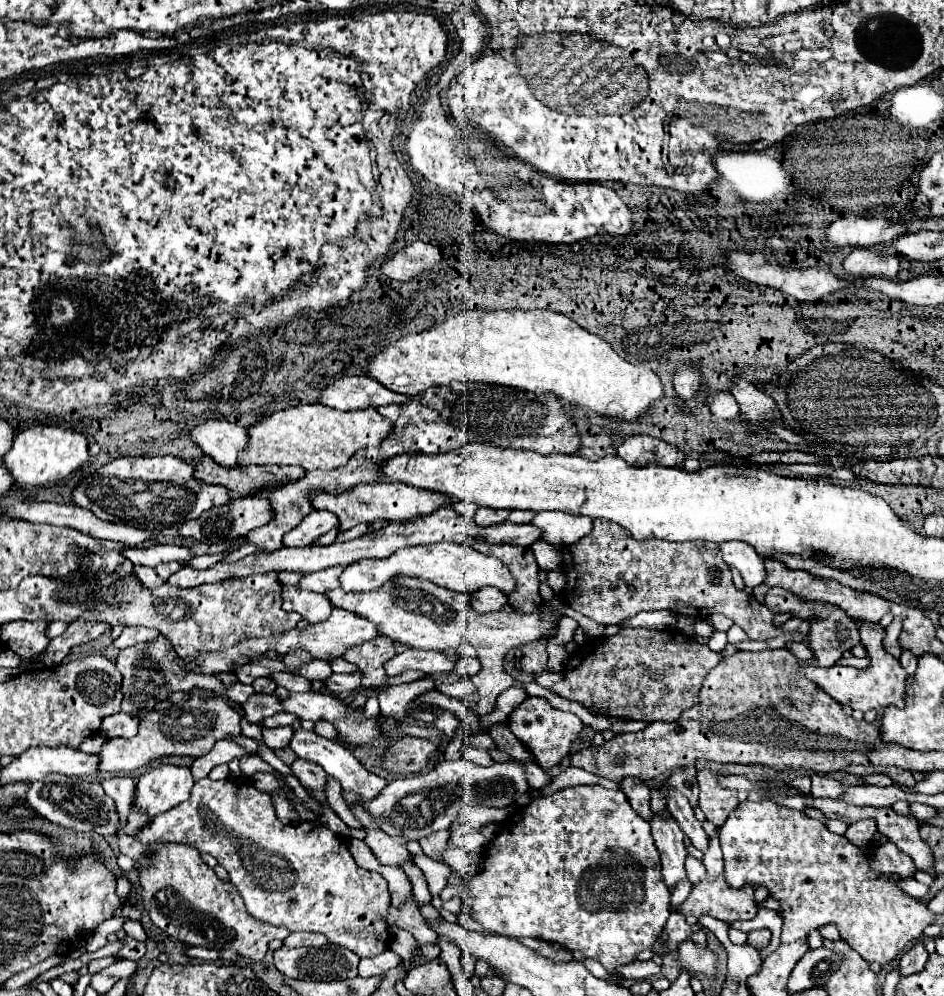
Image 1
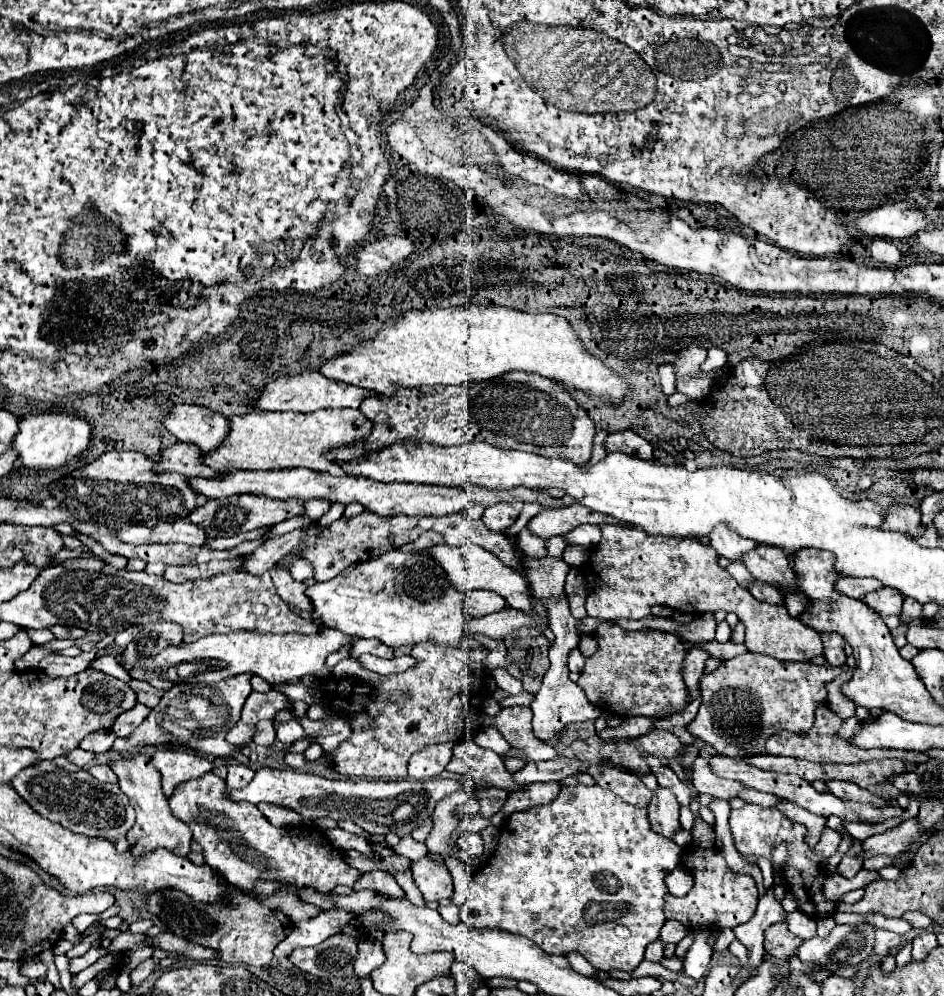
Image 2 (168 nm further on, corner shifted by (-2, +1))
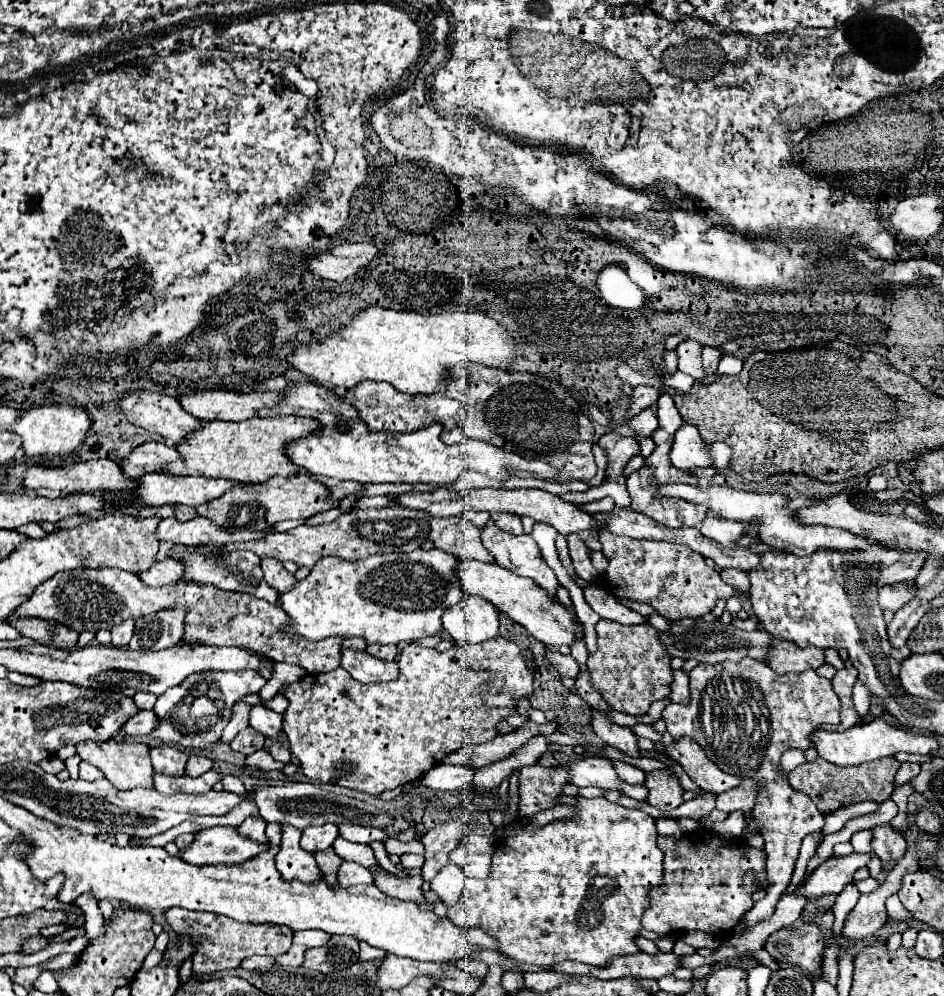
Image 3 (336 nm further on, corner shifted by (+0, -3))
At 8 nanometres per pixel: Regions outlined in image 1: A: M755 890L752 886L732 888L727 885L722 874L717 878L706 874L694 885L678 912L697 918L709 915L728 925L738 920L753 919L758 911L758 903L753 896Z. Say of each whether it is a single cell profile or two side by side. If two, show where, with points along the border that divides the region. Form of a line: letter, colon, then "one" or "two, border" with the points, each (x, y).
A: one

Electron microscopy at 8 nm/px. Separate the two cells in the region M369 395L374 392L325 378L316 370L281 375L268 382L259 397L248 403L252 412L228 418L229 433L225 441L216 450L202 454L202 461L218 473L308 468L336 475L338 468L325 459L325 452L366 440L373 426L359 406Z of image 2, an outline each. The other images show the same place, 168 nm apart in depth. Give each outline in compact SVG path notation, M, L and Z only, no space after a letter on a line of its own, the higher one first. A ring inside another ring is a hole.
M319 371L303 372L293 375L281 375L279 378L268 382L262 388L259 397L252 399L248 406L254 411L276 412L293 411L299 413L313 412L322 408L351 408L359 409L361 402L369 395L374 395L366 389L361 389L351 384L344 384L338 380L325 378Z
M322 408L313 412L254 411L228 418L229 433L225 441L207 454L202 461L218 473L232 471L272 471L291 468L308 468L314 472L338 474L334 462L325 459L325 452L349 443L364 441L372 422L365 418L361 409Z

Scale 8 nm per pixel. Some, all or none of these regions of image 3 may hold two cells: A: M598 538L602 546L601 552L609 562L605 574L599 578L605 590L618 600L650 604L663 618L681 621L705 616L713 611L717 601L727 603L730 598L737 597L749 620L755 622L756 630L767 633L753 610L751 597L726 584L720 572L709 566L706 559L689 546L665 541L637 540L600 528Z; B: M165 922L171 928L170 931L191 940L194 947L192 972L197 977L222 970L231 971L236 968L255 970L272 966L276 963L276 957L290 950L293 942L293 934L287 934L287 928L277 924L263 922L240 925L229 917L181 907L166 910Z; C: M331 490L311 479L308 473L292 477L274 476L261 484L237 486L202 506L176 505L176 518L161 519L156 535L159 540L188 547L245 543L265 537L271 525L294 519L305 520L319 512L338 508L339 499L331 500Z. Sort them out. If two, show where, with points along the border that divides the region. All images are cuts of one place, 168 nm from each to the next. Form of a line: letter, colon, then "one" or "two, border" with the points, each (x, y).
A: one
B: two, border (275, 957), (265, 954), (251, 955), (240, 964), (240, 967)
C: two, border (176, 519), (186, 521), (201, 515), (229, 531), (265, 531)

